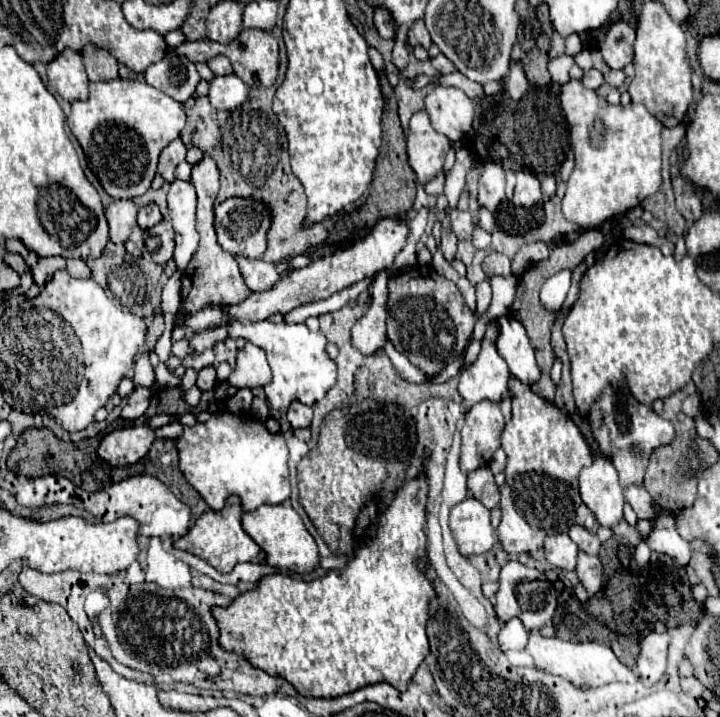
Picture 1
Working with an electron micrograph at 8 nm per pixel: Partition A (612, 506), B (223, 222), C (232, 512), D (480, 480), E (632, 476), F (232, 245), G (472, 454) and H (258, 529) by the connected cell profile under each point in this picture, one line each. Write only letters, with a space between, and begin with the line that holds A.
A
B F
C
D
E
G
H

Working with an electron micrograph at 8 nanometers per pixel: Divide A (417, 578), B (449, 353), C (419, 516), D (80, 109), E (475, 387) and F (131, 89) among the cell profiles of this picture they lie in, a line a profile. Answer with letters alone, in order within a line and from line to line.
A C
B
D F
E

